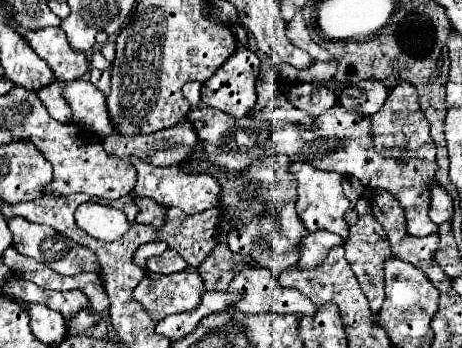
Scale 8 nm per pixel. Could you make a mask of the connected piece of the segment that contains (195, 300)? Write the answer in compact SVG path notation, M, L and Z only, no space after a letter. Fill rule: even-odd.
M192 268L168 276L146 272L132 292L134 300L144 304L146 312L154 316L154 322L160 322L170 314L194 310L200 304L202 294L202 278Z

